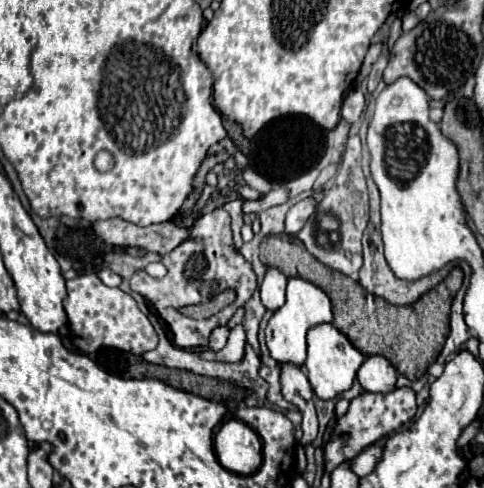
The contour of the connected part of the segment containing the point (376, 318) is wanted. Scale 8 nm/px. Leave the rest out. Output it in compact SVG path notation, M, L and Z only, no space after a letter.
M270 236L262 240L260 246L260 260L266 266L278 268L282 274L300 276L320 290L328 294L332 300L334 310L334 326L346 334L346 338L360 350L364 356L380 354L392 362L392 366L404 374L408 380L418 380L426 374L428 366L434 364L436 356L440 354L444 340L450 332L450 306L452 306L452 292L448 290L446 282L440 282L436 288L426 292L416 304L410 306L392 306L382 298L368 296L356 280L330 270L322 262L318 262L298 238L290 236Z

